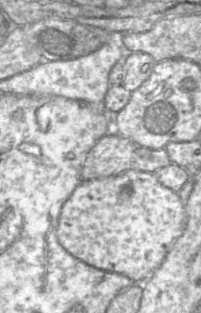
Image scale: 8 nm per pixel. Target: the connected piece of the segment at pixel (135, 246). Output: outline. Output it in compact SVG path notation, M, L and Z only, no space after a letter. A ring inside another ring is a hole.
M129 169L118 175L81 181L62 206L56 236L60 245L75 258L143 284L181 236L185 223L185 206L175 191L162 185L154 173Z

